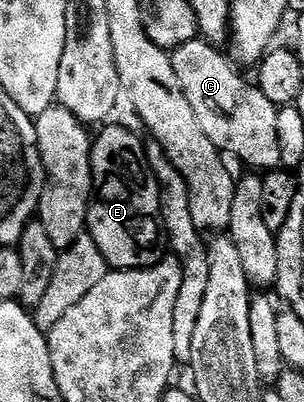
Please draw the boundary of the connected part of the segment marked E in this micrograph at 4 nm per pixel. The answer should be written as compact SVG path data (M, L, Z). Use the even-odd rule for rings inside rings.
M107 126L92 143L92 196L88 200L86 230L112 270L143 270L157 261L156 245L162 242L160 187L148 168L145 143L140 143L124 126Z

